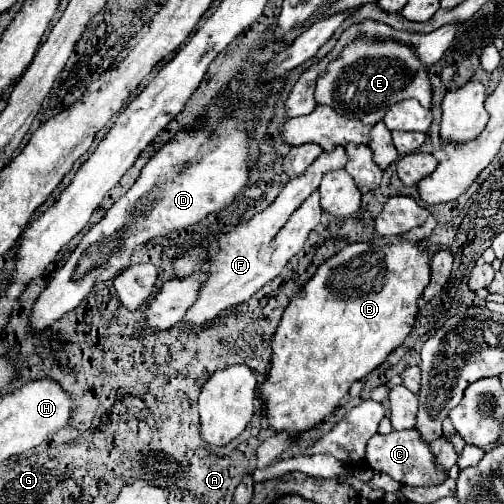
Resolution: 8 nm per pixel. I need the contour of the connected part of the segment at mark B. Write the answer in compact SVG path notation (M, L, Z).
M401 238L399 242L393 242L393 244L385 244L383 248L369 245L365 242L353 243L345 246L341 252L337 252L335 256L331 256L329 260L325 260L317 272L309 278L309 282L299 290L297 296L291 298L289 306L285 308L283 312L283 318L277 326L277 332L273 336L273 342L271 342L271 348L273 348L273 360L271 360L271 372L267 374L267 380L263 382L261 386L261 400L265 402L267 406L267 420L269 420L269 426L277 432L289 432L291 436L295 434L301 434L305 430L311 430L315 428L317 424L321 424L339 404L339 400L343 396L347 396L347 388L361 380L363 376L367 376L373 368L377 368L397 346L403 344L405 336L411 332L413 324L415 324L415 318L417 318L417 300L421 298L425 286L429 284L429 276L431 276L431 256L429 256L429 250L427 246L421 246L419 242L411 242L407 238Z

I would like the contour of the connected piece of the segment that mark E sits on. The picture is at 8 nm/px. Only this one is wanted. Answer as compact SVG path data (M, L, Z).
M351 40L339 58L329 62L325 74L317 78L317 104L331 106L337 114L357 118L365 126L383 120L385 110L401 100L415 98L423 108L431 108L431 80L429 66L419 60L413 46L397 40Z

